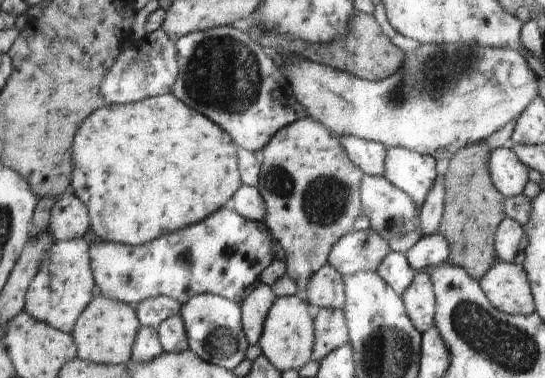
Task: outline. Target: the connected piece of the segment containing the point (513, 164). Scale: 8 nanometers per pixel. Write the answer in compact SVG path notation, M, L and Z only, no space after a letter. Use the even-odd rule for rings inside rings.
M499 147L492 150L489 173L505 198L523 194L528 184L528 168L510 148Z

